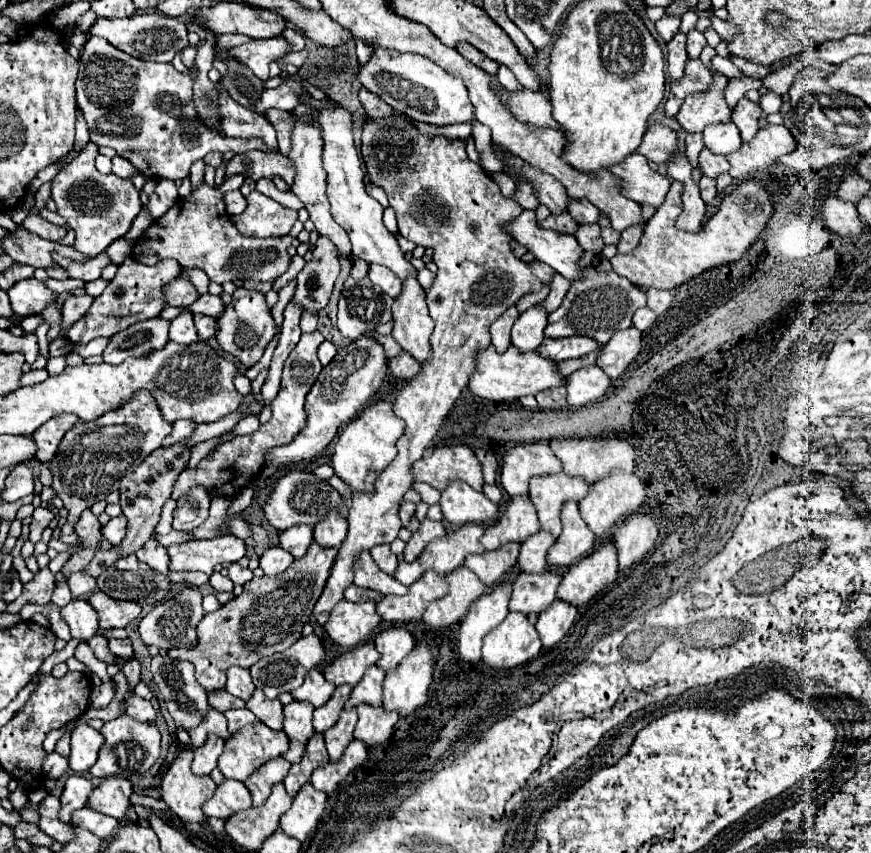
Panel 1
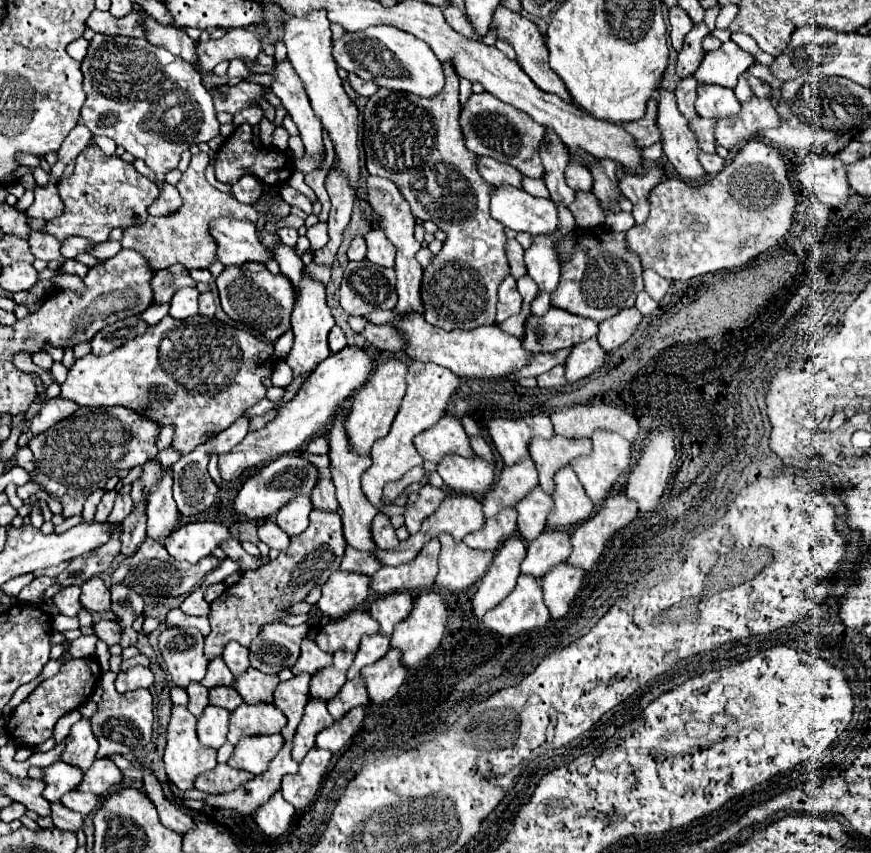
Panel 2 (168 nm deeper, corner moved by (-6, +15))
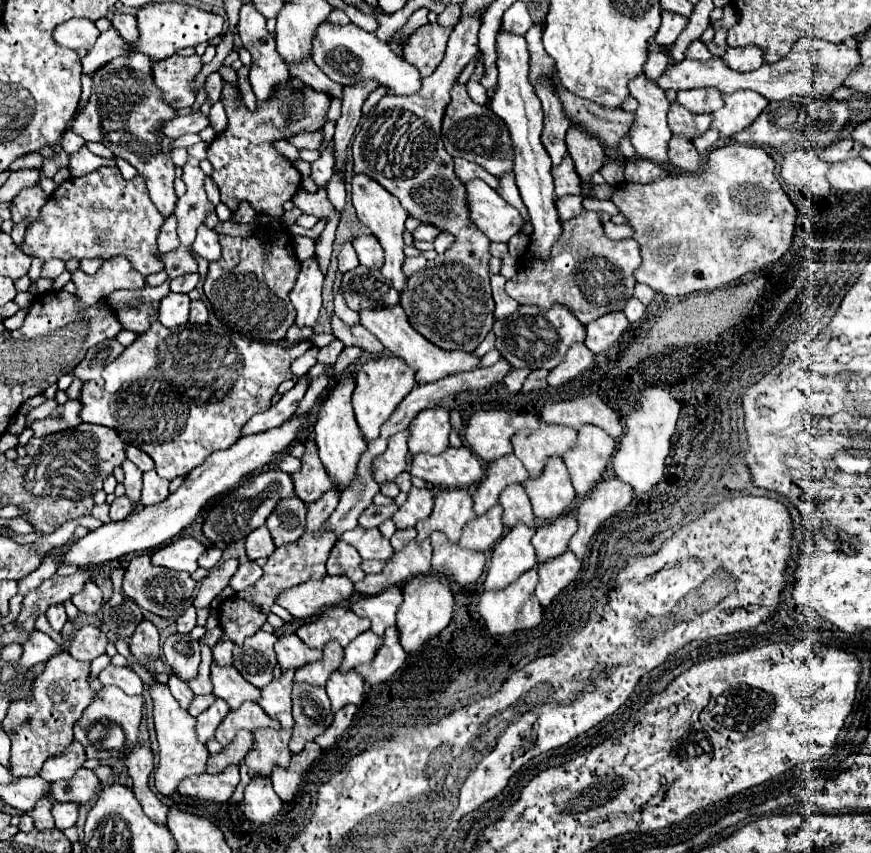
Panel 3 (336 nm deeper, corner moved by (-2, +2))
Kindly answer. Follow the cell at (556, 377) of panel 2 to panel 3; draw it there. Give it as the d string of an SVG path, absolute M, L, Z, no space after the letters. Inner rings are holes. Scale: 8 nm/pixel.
M544 368L530 372L530 376L526 378L522 390L524 390L524 392L532 392L532 390L542 390L542 388L546 388L546 386L548 386L546 376L548 376L548 370L544 370Z

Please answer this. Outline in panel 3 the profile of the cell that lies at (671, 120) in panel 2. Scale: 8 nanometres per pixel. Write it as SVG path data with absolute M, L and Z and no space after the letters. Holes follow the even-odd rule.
M644 74L632 78L628 82L628 90L630 90L630 96L638 100L638 108L634 112L634 126L632 126L632 146L636 148L636 154L640 158L648 158L648 160L654 160L658 164L668 164L668 140L672 136L670 128L668 128L668 122L666 122L666 114L668 114L668 106L670 102L666 100L666 94L664 90L660 90L652 80L648 80Z

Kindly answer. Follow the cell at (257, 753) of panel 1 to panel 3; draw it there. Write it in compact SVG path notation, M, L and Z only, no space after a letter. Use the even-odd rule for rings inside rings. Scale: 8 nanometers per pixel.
M244 702L240 708L230 710L226 714L226 718L220 722L220 726L216 728L216 740L226 746L228 742L232 742L232 738L236 736L238 730L256 730L256 728L274 728L278 730L280 724L272 718L268 718L268 714L256 704L256 702Z

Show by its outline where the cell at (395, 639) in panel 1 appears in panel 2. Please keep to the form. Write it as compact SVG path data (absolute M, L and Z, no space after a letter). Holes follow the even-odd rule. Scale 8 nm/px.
M396 593L396 597L382 597L370 607L370 615L380 623L380 633L390 637L394 627L410 617L412 613L410 593Z

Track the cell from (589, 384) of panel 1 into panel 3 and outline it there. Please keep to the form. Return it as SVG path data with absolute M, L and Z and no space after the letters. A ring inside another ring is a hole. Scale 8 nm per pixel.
M576 342L568 348L564 360L550 370L548 374L548 384L550 386L562 386L564 382L576 378L578 374L582 374L588 366L592 366L592 360L594 360L594 354L582 344L582 342Z

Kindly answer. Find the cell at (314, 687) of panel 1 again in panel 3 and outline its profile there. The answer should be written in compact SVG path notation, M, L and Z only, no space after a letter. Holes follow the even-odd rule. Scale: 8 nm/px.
M296 634L280 636L278 642L274 644L274 652L276 652L278 664L280 664L282 670L298 668L298 666L302 666L302 664L314 662L314 660L320 658L320 654L322 654L322 650L306 646Z

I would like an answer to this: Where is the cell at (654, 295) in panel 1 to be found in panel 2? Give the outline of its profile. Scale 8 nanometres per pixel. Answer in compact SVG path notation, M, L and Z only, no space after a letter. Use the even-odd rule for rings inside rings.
M646 269L646 271L644 271L644 287L646 287L646 293L648 293L652 299L660 301L660 299L668 293L670 281L664 279L664 277L660 277L656 271Z

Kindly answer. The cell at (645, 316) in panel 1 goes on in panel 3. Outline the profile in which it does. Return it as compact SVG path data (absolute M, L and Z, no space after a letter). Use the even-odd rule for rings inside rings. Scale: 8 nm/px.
M628 298L626 306L624 306L624 314L626 314L626 318L628 318L630 322L642 320L644 310L646 310L646 308L644 308L644 304L642 304L638 298Z

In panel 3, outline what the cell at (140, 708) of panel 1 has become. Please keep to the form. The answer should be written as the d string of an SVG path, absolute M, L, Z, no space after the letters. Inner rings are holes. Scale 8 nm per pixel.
M108 664L98 674L98 680L104 686L118 686L118 688L122 688L126 694L142 694L142 690L144 690L144 682L140 680L140 676L130 666Z

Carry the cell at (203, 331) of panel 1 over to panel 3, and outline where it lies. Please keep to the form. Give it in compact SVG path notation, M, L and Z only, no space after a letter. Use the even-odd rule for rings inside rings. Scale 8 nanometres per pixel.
M192 300L190 302L188 322L192 322L192 324L206 324L208 322L208 310L206 310L202 300Z

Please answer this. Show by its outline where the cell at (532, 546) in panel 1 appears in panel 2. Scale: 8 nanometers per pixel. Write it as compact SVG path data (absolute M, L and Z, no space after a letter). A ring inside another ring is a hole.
M536 487L532 493L528 493L528 497L524 497L524 501L520 501L516 511L518 511L518 531L524 541L530 543L536 537L540 537L540 533L546 529L546 521L552 507L554 507L552 497L548 497L548 493L544 493L540 487Z

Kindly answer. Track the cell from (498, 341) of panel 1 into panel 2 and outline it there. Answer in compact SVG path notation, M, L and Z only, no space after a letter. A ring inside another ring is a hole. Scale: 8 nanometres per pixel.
M506 277L506 281L502 281L500 289L498 289L498 315L496 315L496 323L500 325L504 319L518 315L522 311L522 295L518 293L516 281L512 277Z

